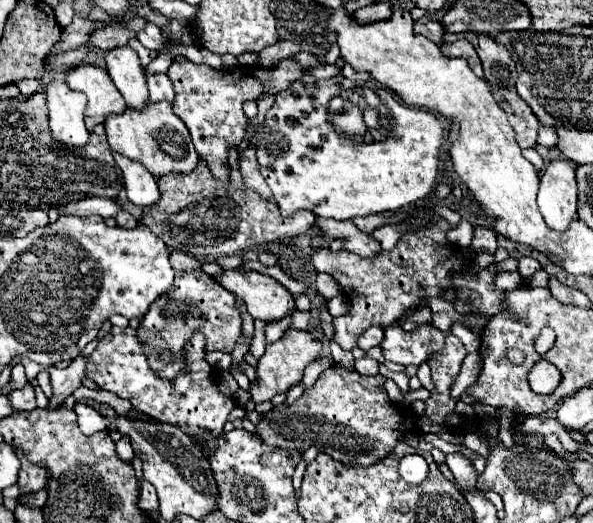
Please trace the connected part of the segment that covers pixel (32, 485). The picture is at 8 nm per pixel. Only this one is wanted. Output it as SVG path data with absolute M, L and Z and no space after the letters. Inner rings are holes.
M16 449L20 461L22 461L22 469L20 469L20 475L18 475L18 487L20 487L20 497L22 495L28 495L28 493L34 493L34 491L40 491L46 487L48 483L48 471L40 465L34 465L30 463L24 453L20 449Z

